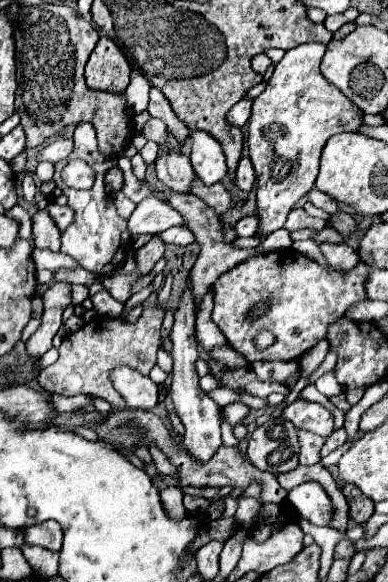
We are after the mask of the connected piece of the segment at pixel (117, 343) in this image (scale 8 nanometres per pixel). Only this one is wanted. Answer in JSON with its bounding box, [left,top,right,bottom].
[37,304,165,408]

